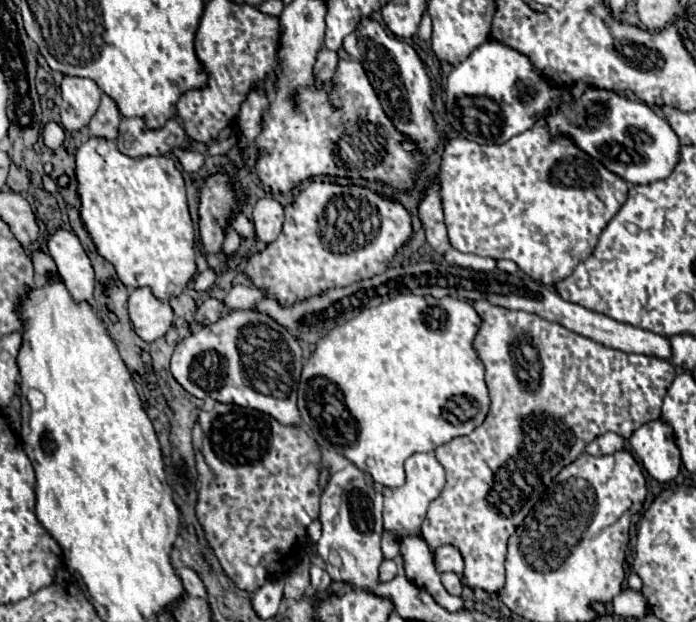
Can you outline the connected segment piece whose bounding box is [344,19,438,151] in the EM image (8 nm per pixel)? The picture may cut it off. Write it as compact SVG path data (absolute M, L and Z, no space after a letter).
M366 19L360 29L352 31L344 39L344 49L352 59L358 59L386 111L386 115L392 119L398 131L408 135L408 139L416 141L418 145L430 149L438 147L438 133L436 133L436 123L432 117L432 91L430 91L430 81L428 73L414 51L408 43L392 37L386 33L380 23Z

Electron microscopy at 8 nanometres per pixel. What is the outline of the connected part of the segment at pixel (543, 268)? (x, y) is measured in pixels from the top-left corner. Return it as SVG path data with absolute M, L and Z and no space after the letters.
M538 121L530 131L510 139L504 145L478 145L472 143L468 139L458 136L448 139L444 145L444 153L442 153L442 165L440 165L440 199L442 199L442 209L444 209L444 223L448 227L448 239L452 243L454 249L462 251L462 253L474 253L474 255L482 255L482 257L492 257L492 259L510 259L514 261L528 277L532 277L534 281L540 281L544 285L554 285L556 281L568 277L572 273L572 269L584 261L586 257L590 257L590 253L594 251L598 237L602 233L602 229L608 225L608 221L620 211L620 207L626 203L628 199L628 183L624 179L620 179L618 175L610 173L600 161L588 157L586 153L582 153L572 141L568 139L552 139L546 123Z

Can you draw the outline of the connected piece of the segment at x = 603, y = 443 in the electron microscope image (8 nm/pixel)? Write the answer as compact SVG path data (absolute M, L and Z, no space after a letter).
M604 433L600 437L596 437L592 443L588 443L586 447L586 453L594 455L594 457L600 457L600 455L610 455L618 449L624 447L624 439L616 433Z

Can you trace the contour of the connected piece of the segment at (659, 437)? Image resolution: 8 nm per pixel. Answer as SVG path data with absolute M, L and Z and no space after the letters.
M658 419L642 425L630 437L632 451L640 457L650 477L670 483L680 471L680 451L670 439L670 427Z

